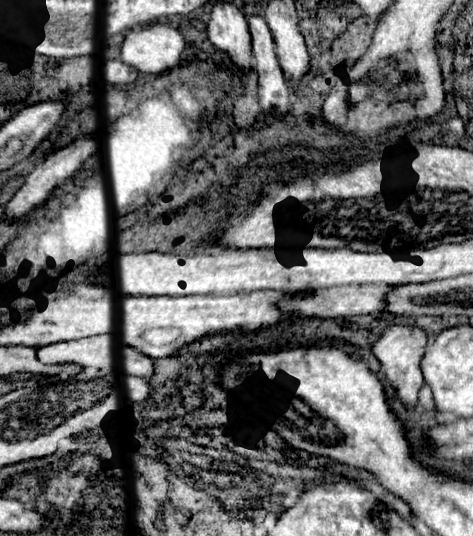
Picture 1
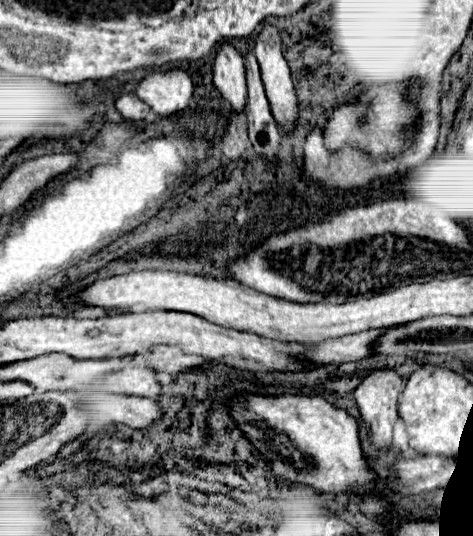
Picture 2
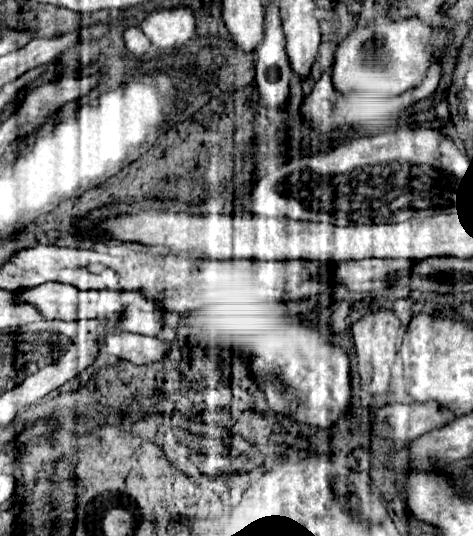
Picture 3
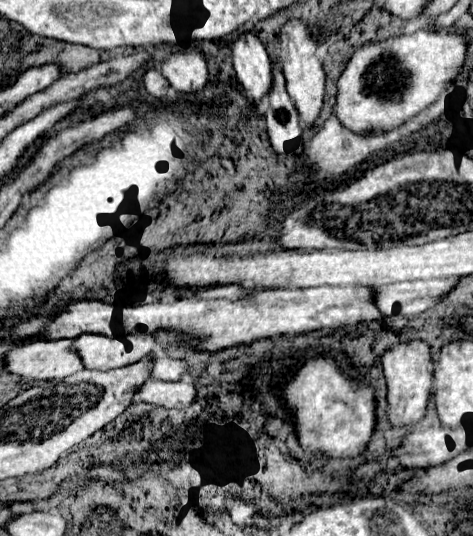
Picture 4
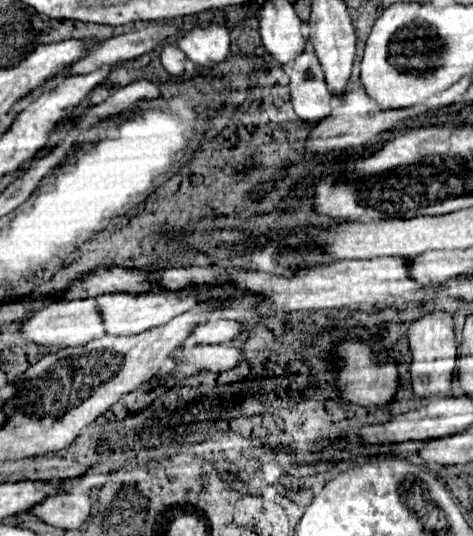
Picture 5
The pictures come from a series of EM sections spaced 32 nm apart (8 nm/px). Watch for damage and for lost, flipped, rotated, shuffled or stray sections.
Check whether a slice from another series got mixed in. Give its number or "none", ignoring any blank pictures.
none

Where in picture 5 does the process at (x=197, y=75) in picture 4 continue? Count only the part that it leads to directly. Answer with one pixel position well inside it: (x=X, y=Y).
(x=206, y=45)

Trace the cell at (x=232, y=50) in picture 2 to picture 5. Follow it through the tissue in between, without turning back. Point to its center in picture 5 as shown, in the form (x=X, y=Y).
(x=281, y=29)

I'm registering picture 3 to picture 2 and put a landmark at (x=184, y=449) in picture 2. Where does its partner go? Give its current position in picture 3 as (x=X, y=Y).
(x=178, y=384)

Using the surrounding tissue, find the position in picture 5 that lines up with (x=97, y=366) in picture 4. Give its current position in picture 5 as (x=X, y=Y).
(x=118, y=330)

